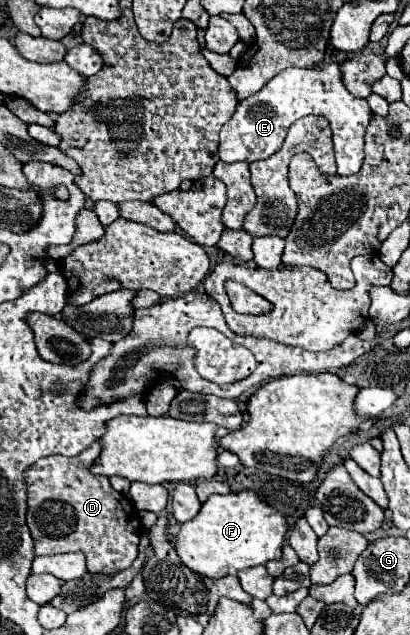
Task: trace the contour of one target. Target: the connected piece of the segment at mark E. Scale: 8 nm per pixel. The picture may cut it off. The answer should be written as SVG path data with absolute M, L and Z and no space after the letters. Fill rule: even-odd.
M320 62L312 68L286 68L260 92L238 102L234 118L220 131L218 154L226 163L256 162L282 146L290 124L308 114L318 114L330 122L337 174L356 174L364 160L364 132L370 122L370 106L364 98L352 96L342 82L342 62Z

